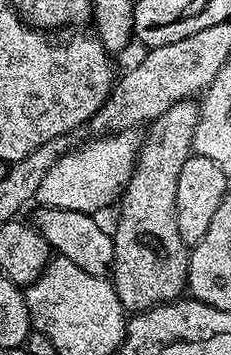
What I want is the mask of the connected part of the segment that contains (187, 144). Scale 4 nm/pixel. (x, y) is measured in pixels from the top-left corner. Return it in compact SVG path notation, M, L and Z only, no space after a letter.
M196 101L173 104L163 116L148 123L145 139L140 139L133 175L119 199L121 215L117 218L117 231L111 234L114 242L111 281L126 312L175 302L186 293L189 250L175 224L175 187L183 164L193 154L193 137L200 119L201 108Z

